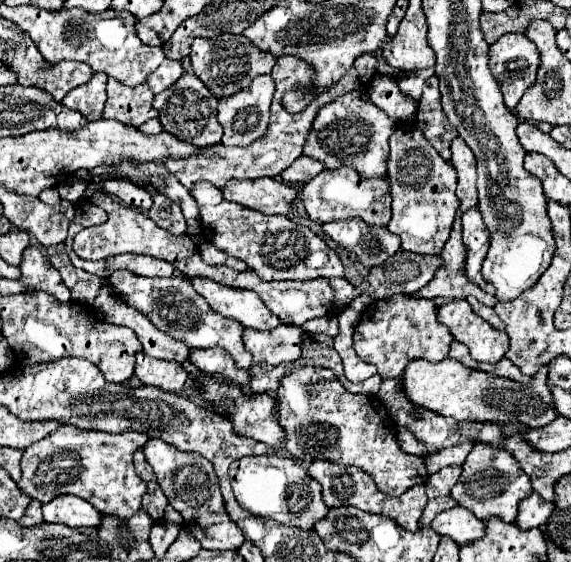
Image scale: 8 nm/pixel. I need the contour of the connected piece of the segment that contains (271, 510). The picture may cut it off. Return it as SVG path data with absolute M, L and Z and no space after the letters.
M264 455L264 457L242 457L230 465L230 483L236 495L236 501L250 513L274 519L280 525L302 527L310 531L316 521L324 519L328 507L322 501L320 485L308 477L306 469L290 457L282 455Z

